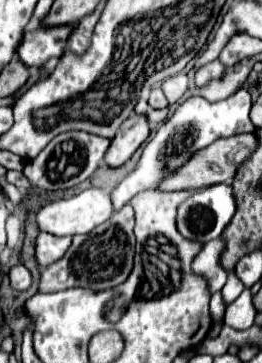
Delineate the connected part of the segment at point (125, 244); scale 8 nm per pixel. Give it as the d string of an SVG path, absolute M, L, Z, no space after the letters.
M127 204L119 212L115 212L105 224L93 228L89 234L73 236L73 244L69 246L65 256L41 270L39 292L59 292L75 286L91 290L107 290L119 286L127 280L127 276L133 270L133 256L135 256L133 208Z

